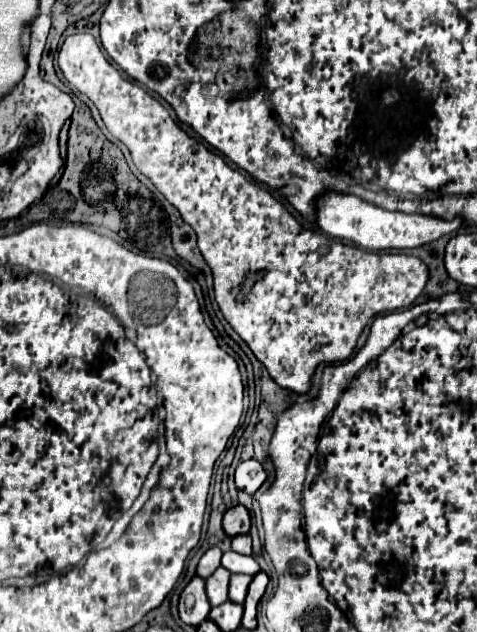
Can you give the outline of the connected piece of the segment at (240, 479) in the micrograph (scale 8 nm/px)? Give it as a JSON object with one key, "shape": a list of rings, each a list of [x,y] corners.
{"shape":[[[255,458],[241,462],[235,470],[235,484],[239,490],[245,490],[247,494],[255,494],[265,480],[267,472]]]}

